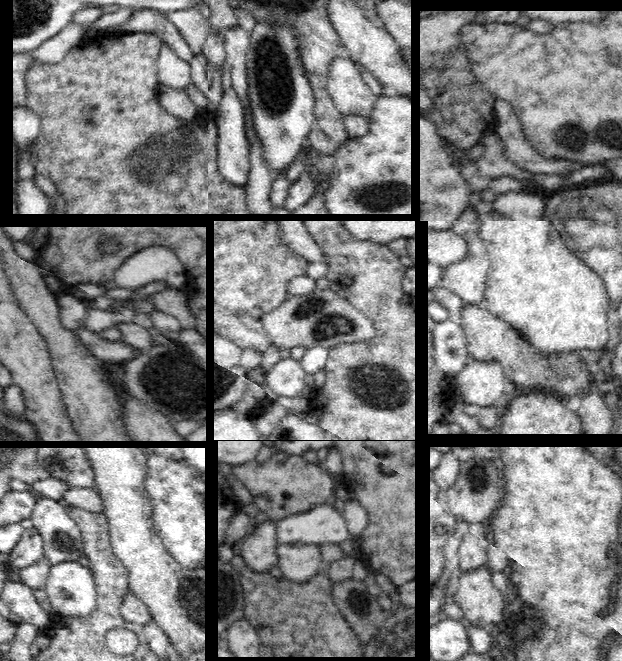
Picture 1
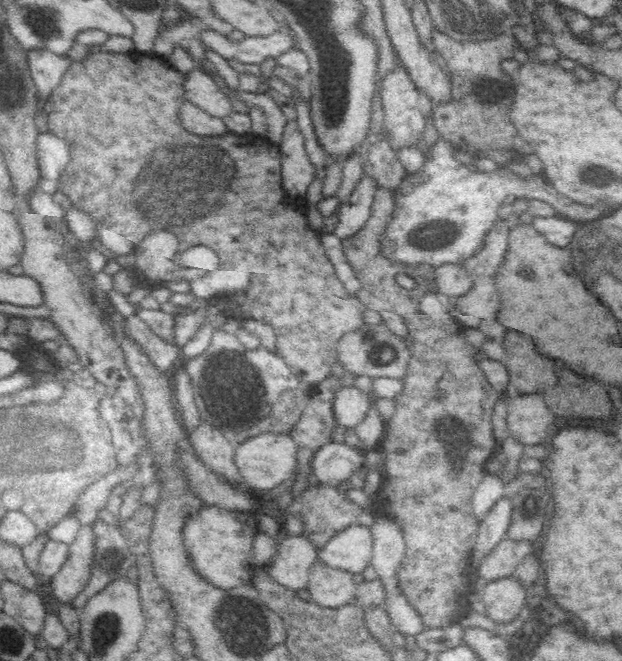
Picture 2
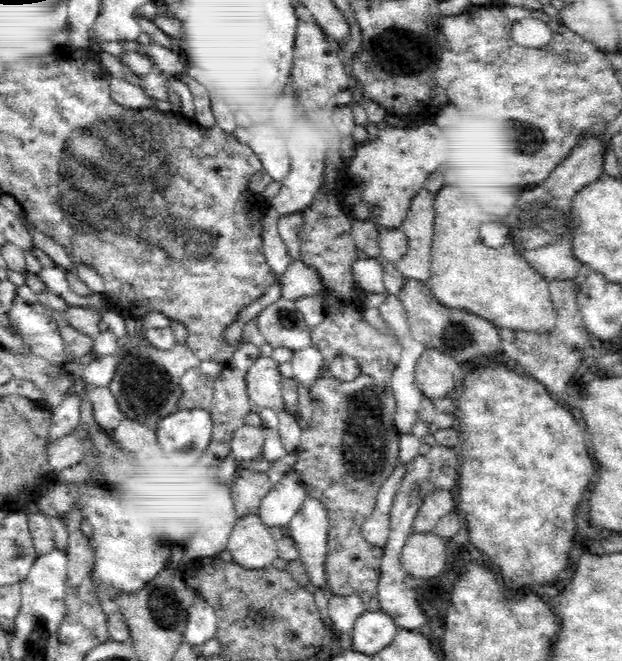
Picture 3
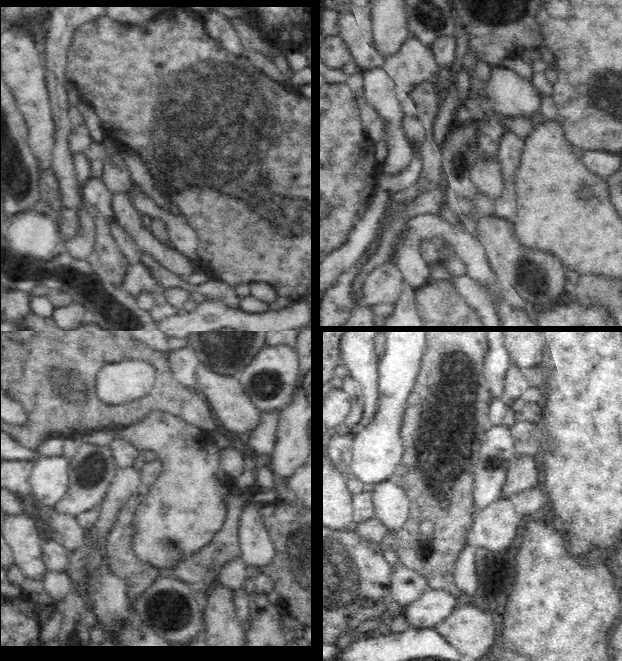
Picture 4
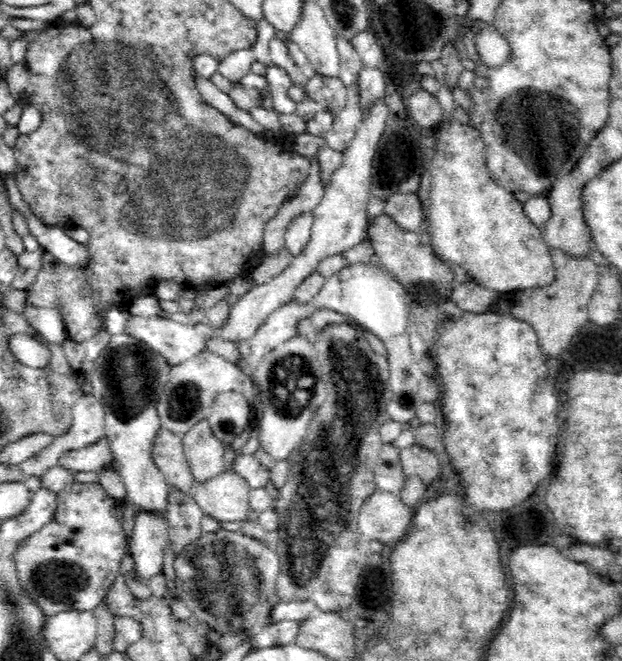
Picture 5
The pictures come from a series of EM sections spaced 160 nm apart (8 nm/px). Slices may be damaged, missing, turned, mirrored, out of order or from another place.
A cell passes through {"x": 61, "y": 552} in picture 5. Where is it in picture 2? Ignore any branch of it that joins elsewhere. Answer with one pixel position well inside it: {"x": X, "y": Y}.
{"x": 219, "y": 540}

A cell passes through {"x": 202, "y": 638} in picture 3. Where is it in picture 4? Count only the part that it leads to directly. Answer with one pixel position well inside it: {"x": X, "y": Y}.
{"x": 257, "y": 550}

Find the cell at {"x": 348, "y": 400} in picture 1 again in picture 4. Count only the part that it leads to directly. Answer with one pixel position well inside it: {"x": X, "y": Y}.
{"x": 446, "y": 416}

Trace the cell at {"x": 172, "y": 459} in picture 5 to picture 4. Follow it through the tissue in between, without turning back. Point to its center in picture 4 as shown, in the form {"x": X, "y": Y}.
{"x": 239, "y": 415}

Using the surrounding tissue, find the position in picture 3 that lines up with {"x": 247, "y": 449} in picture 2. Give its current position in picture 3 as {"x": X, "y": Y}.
{"x": 159, "y": 429}

